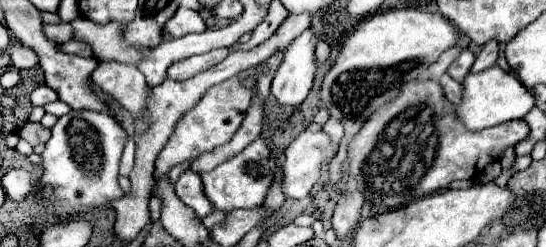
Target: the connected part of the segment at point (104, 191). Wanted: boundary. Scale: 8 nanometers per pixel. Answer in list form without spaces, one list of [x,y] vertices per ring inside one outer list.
[[[71,110],[61,116],[51,128],[51,138],[45,144],[43,158],[43,194],[51,198],[45,202],[45,210],[55,216],[79,214],[91,206],[105,206],[107,200],[123,196],[119,188],[119,160],[127,134],[117,120],[109,114],[89,112],[89,110]]]

